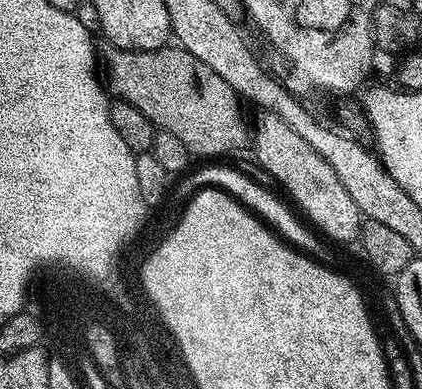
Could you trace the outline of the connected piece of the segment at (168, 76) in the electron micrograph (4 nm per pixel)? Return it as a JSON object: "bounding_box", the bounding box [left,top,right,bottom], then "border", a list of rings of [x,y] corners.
{"bounding_box":[103,49,251,158],"border":[[[186,49],[106,50],[103,77],[112,96],[133,104],[158,130],[175,135],[194,158],[225,157],[250,144],[251,125],[245,122],[242,98],[207,63],[199,63]]]}

